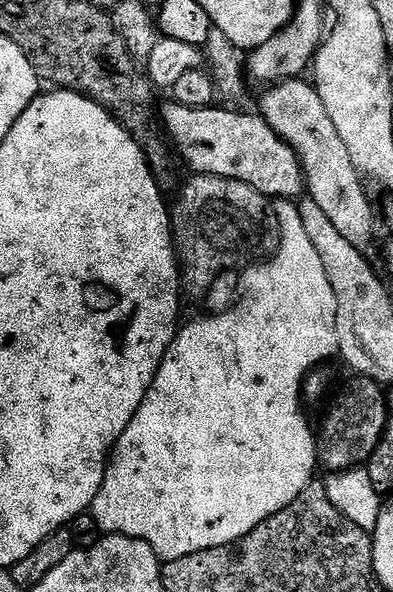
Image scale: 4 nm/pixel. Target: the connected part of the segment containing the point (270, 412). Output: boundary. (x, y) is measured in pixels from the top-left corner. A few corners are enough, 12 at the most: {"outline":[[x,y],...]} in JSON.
{"outline":[[299,207],[232,307],[177,331],[90,509],[164,562],[318,472],[337,355]]}

